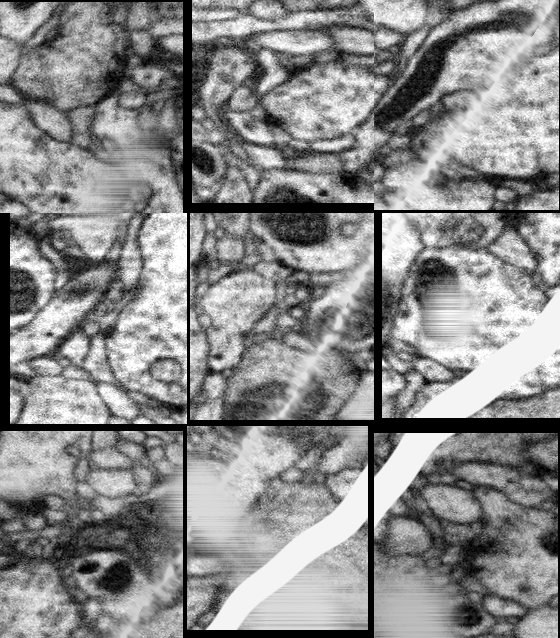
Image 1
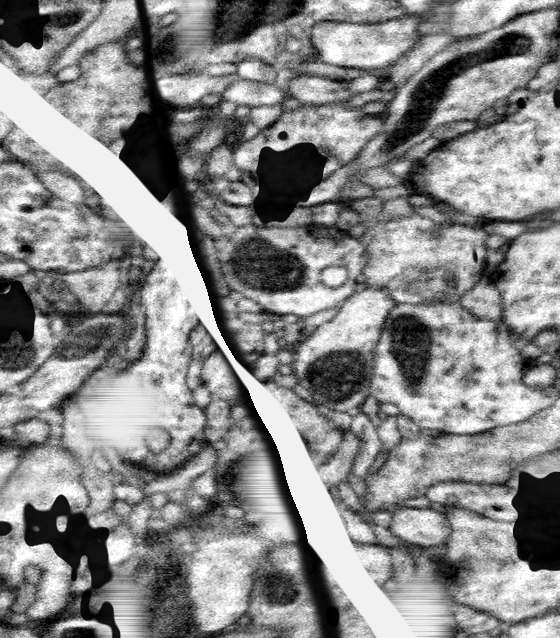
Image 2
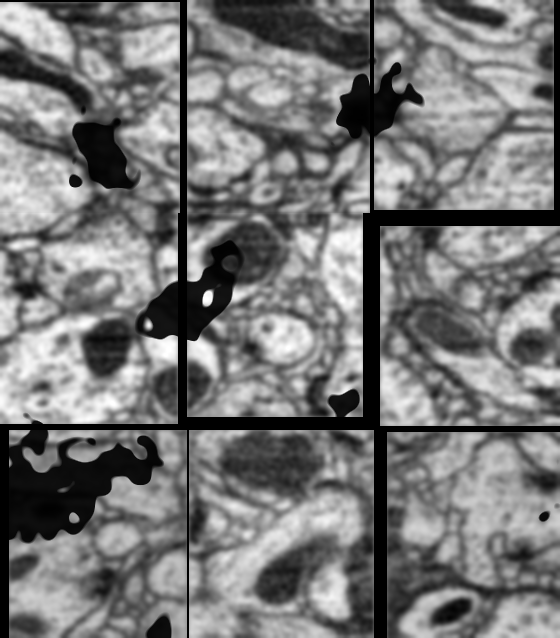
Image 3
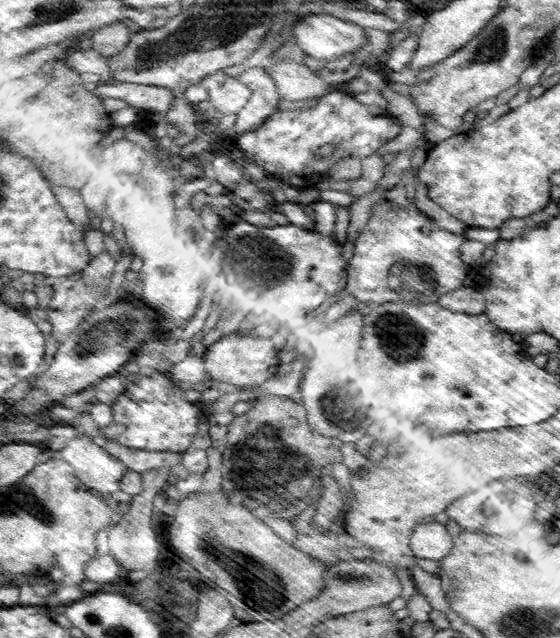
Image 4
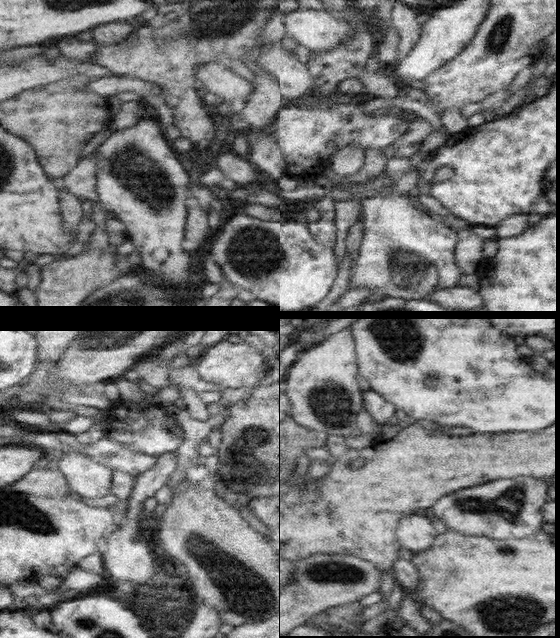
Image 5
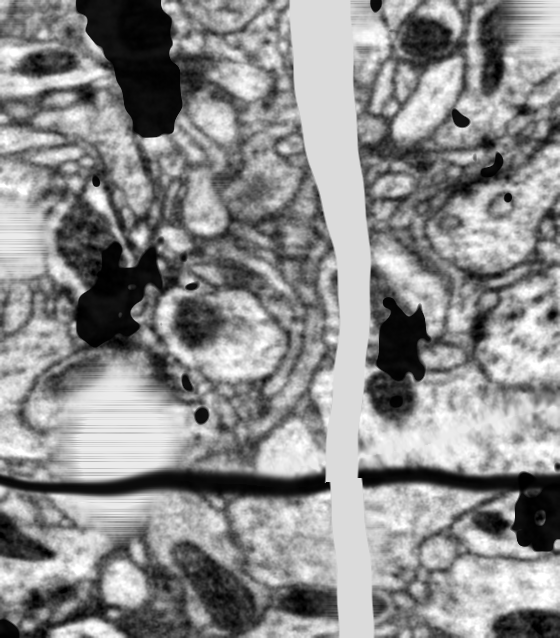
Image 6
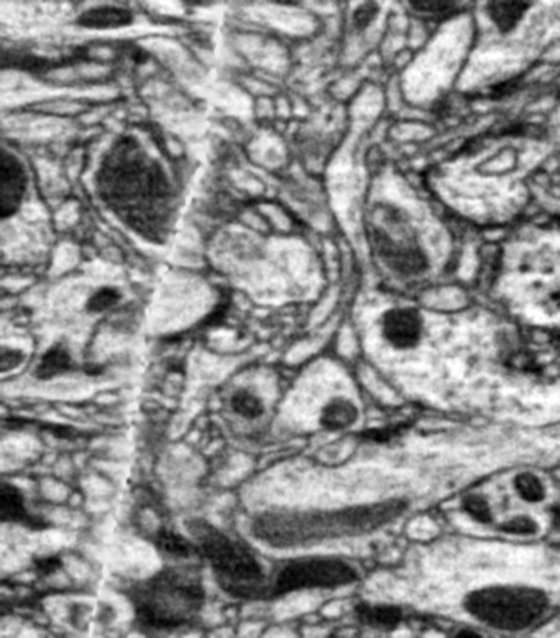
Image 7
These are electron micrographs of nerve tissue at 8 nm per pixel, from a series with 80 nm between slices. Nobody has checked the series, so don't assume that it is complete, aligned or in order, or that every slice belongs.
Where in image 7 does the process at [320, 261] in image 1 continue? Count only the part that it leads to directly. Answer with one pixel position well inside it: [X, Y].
[274, 269]

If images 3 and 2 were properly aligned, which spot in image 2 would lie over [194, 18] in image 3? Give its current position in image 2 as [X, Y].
[305, 17]

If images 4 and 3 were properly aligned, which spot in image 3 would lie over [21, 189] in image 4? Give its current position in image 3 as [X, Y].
[498, 162]

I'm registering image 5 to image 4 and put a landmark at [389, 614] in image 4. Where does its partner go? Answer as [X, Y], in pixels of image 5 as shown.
[377, 606]

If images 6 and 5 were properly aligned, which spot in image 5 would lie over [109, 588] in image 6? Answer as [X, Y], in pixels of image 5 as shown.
[115, 568]

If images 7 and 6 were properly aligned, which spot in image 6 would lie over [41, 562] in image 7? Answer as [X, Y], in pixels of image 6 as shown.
[37, 592]

